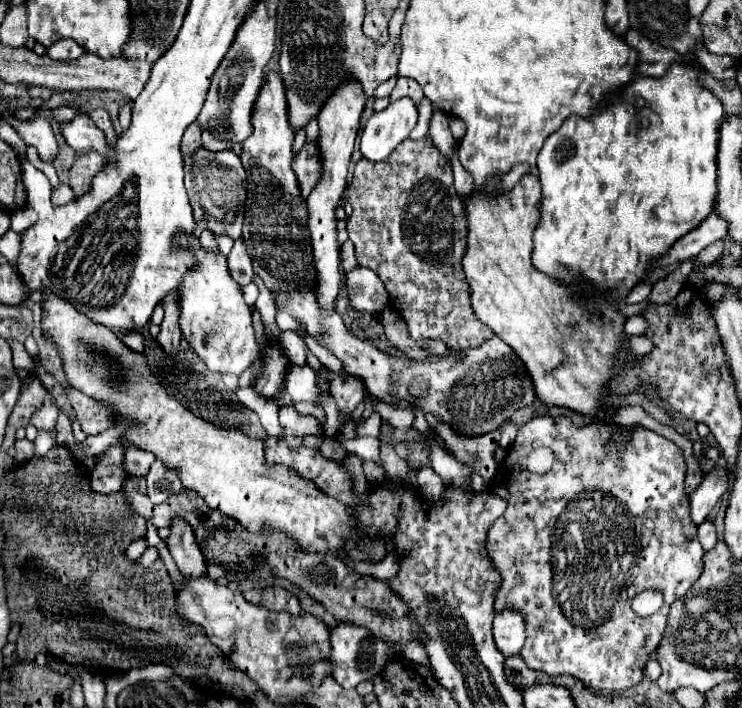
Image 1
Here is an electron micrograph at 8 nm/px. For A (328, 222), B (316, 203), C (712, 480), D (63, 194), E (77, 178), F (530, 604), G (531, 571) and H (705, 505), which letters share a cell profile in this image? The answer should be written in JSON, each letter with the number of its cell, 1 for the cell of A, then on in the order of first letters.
{"A":1,"B":1,"C":2,"D":3,"E":4,"F":5,"G":5,"H":2}

